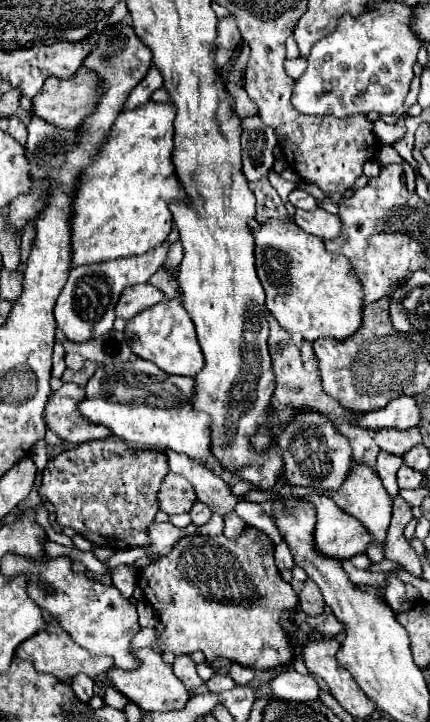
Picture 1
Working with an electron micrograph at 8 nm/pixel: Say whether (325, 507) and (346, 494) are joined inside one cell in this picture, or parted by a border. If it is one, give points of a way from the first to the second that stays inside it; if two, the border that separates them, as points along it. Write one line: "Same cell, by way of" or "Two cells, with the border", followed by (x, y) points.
Two cells, with the border (306, 498), (308, 495), (313, 494), (327, 495), (330, 499), (334, 500), (334, 503), (341, 510), (361, 521), (375, 541), (375, 544), (365, 553)

